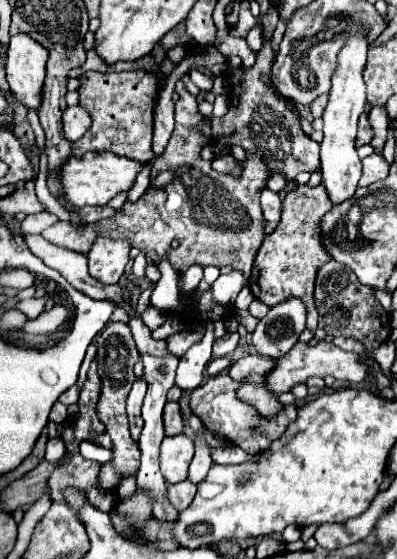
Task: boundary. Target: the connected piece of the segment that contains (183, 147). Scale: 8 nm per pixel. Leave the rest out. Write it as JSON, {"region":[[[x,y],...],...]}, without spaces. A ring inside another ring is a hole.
{"region":[[[182,78],[176,80],[176,94],[180,96],[178,102],[176,102],[176,128],[174,128],[174,134],[172,134],[168,146],[166,146],[166,152],[162,156],[158,156],[154,160],[154,166],[152,166],[152,168],[156,168],[156,170],[152,170],[154,178],[158,176],[158,172],[168,170],[168,172],[172,172],[172,182],[166,188],[152,188],[150,186],[136,202],[126,202],[120,210],[116,210],[116,214],[112,218],[100,220],[96,224],[82,224],[82,226],[70,226],[68,222],[56,222],[50,228],[46,228],[42,232],[42,236],[48,242],[56,244],[56,246],[62,246],[62,248],[68,248],[68,250],[76,250],[76,252],[82,252],[82,254],[88,254],[92,244],[94,244],[94,240],[100,238],[100,236],[126,238],[132,246],[138,246],[144,254],[154,250],[160,260],[168,258],[172,262],[172,266],[176,268],[176,272],[184,272],[192,264],[200,264],[200,266],[208,266],[208,264],[224,266],[224,264],[230,264],[234,270],[238,270],[238,272],[248,276],[250,270],[252,270],[258,246],[264,240],[264,230],[262,230],[264,220],[262,220],[260,202],[258,202],[258,192],[260,192],[260,188],[258,188],[258,170],[270,170],[270,168],[254,152],[248,152],[246,162],[240,164],[244,170],[240,172],[238,178],[214,172],[212,166],[210,166],[210,162],[214,160],[212,146],[210,146],[212,142],[192,130],[192,126],[196,126],[202,120],[202,116],[198,114],[196,96],[192,96],[186,90]],[[174,238],[180,242],[176,250],[170,248]]]}

